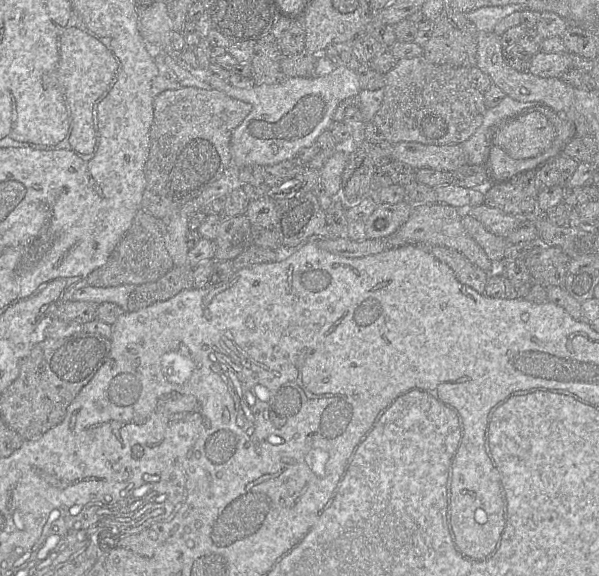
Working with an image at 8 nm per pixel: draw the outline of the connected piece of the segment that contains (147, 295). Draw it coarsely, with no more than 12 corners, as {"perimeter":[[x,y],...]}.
{"perimeter":[[174,265],[157,281],[136,285],[128,312],[194,288],[193,269]]}

